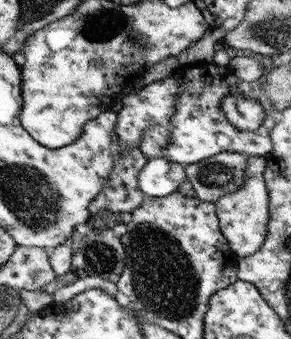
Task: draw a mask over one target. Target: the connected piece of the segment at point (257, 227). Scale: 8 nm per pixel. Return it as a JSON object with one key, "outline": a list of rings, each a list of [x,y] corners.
{"outline":[[[268,157],[246,158],[246,178],[241,187],[234,193],[224,194],[215,204],[215,212],[220,222],[220,230],[230,249],[240,258],[248,257],[264,243],[267,234],[267,223],[270,219],[268,213],[268,191],[264,182],[264,171]]]}

